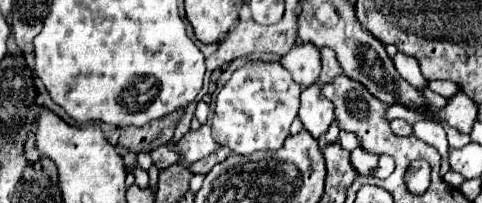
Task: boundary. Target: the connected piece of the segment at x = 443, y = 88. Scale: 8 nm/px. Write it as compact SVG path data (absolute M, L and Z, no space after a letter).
M431 81L429 89L433 89L435 93L439 93L443 97L451 97L451 95L455 95L459 91L459 85L455 85L451 81Z

